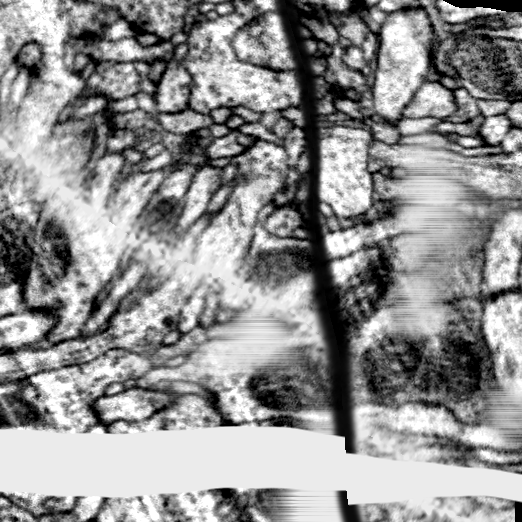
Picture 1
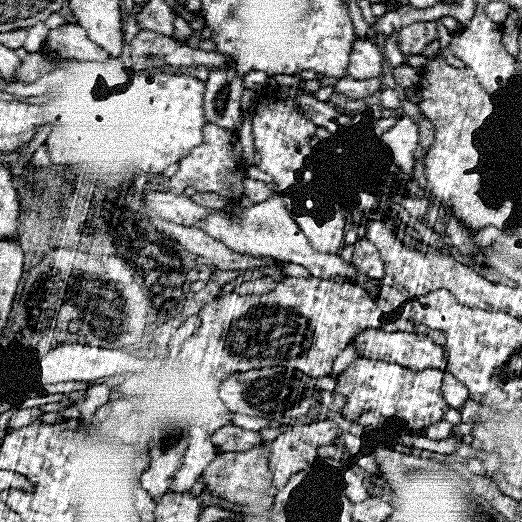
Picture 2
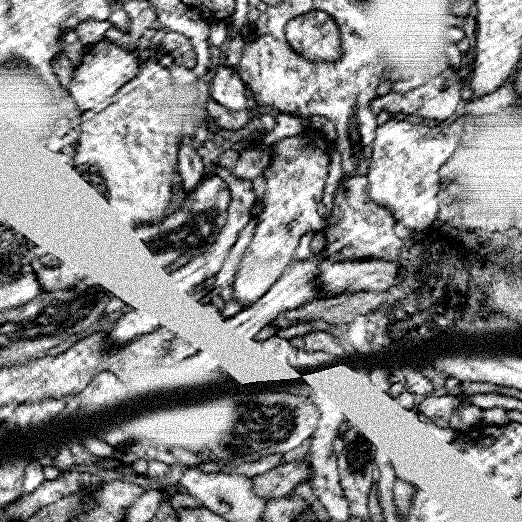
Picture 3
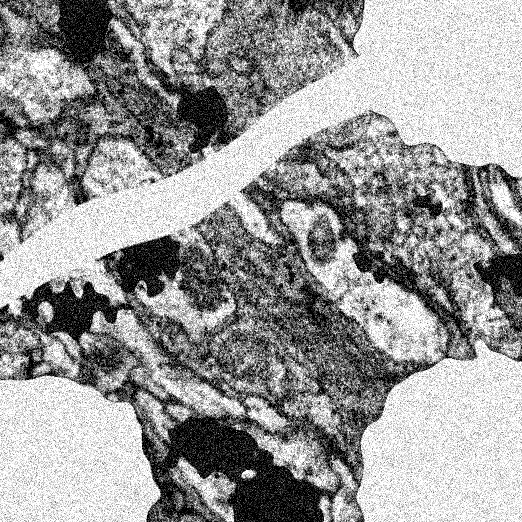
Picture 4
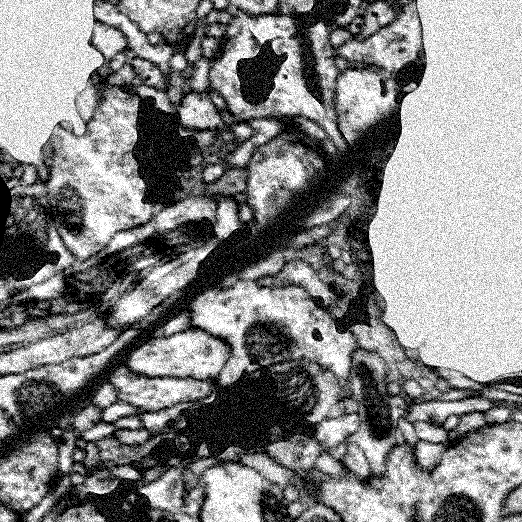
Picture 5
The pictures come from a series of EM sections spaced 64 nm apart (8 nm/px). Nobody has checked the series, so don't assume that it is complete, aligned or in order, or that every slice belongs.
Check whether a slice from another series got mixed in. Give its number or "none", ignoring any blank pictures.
4

